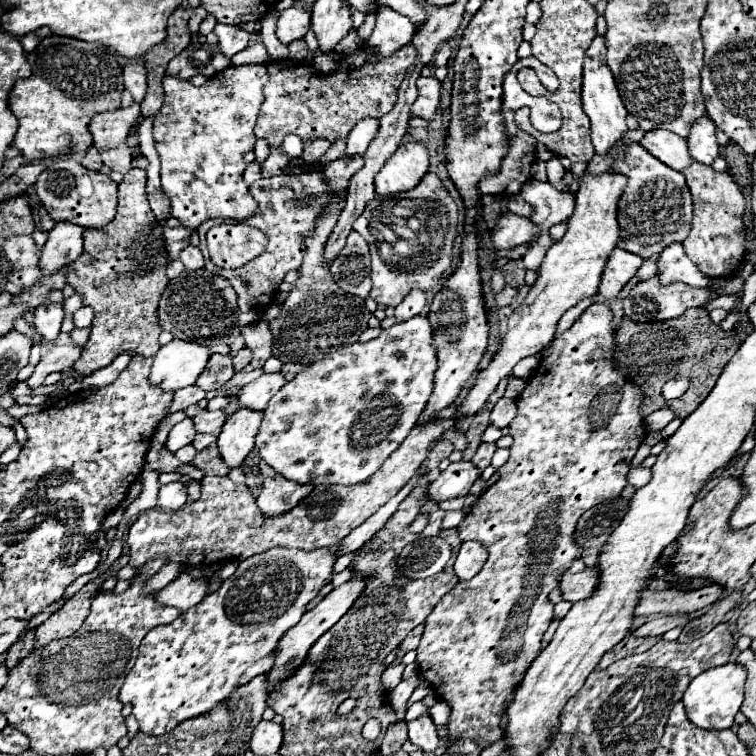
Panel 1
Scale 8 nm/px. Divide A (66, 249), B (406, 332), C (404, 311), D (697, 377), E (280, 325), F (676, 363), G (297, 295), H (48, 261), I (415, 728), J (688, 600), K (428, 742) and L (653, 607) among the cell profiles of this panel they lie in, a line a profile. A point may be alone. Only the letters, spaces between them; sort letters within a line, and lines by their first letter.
A H
B
C
D F
E G
I K
J L

